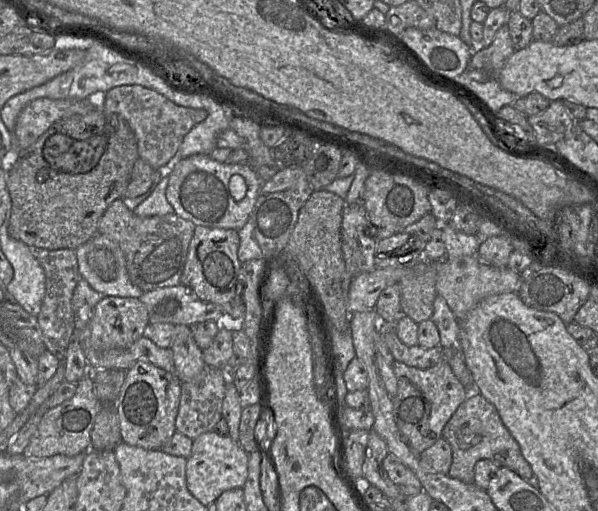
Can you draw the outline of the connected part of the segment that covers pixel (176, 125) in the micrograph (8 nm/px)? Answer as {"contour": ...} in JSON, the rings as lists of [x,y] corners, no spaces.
{"contour":[[[122,85],[110,89],[99,97],[99,107],[126,120],[135,134],[139,157],[157,171],[166,171],[171,167],[185,136],[208,115],[203,109],[179,106],[164,95],[141,85]]]}

